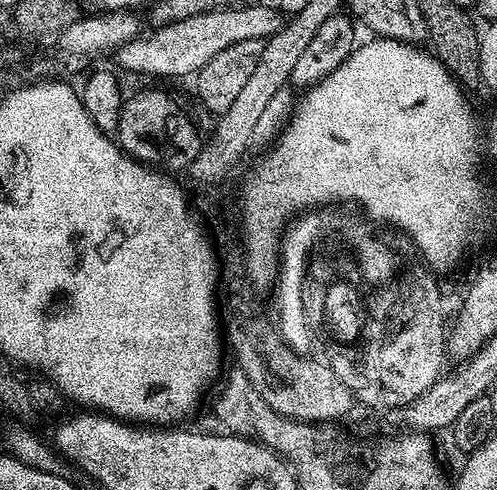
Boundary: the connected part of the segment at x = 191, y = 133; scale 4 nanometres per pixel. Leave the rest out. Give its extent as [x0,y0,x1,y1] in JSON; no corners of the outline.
[117,91,201,173]

